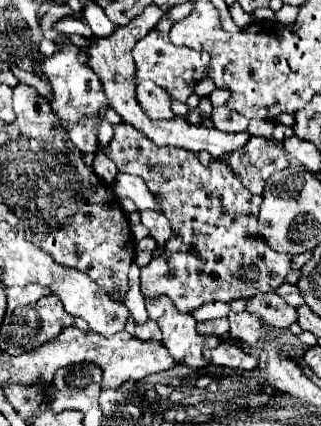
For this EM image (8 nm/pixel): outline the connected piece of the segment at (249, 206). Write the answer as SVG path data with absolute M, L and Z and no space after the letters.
M127 123L115 125L115 135L107 147L107 157L117 163L119 171L145 179L149 191L161 203L165 217L173 227L173 235L165 243L163 253L159 257L153 257L149 265L141 267L143 297L167 295L177 307L181 307L181 311L191 313L207 301L231 303L235 299L249 299L257 293L271 293L283 285L283 279L289 273L291 255L275 253L265 247L261 239L257 239L257 211L261 207L261 197L245 191L229 167L221 165L219 161L211 161L211 165L205 169L193 153L171 147L157 147L141 131Z

